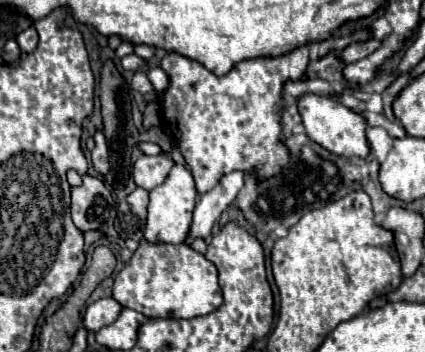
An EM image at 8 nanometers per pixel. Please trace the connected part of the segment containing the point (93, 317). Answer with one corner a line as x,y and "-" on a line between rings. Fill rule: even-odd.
100,299
88,305
84,317
82,317
82,325
88,331
98,331
110,323
116,321
116,317
120,315
122,305
116,303
116,299

